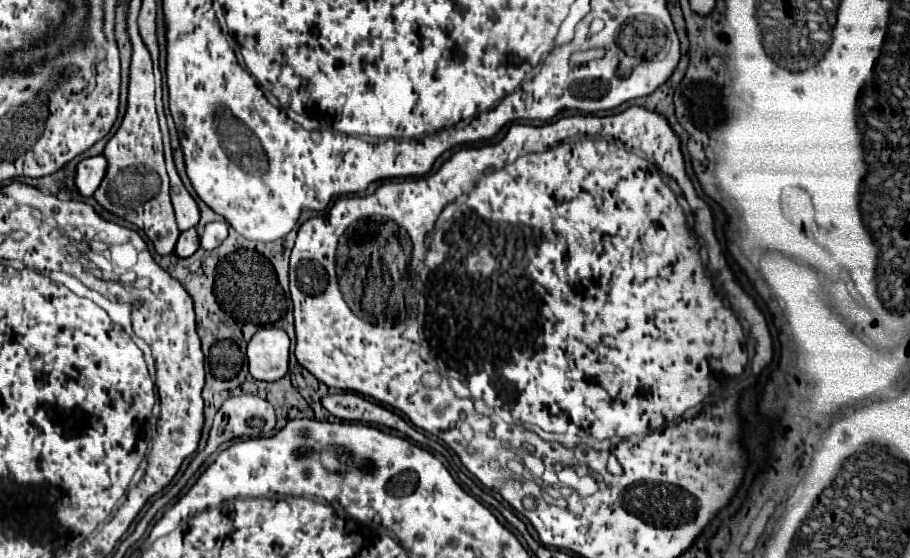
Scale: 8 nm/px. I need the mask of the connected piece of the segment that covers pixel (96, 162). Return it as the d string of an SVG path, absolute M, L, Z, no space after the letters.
M94 156L86 158L78 164L76 168L76 186L82 196L92 196L94 190L100 186L102 178L106 176L106 158L104 156Z

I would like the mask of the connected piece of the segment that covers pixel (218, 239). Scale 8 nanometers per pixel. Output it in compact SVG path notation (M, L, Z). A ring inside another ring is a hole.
M210 222L204 228L204 234L200 236L200 246L204 250L218 248L228 236L228 224L226 222Z

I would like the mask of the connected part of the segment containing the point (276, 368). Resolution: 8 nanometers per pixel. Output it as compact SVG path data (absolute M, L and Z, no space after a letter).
M262 328L248 342L248 366L256 380L280 380L288 372L290 338L280 328Z

